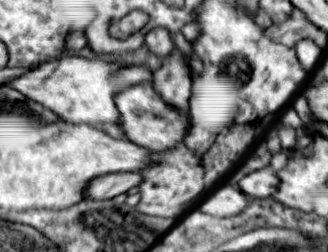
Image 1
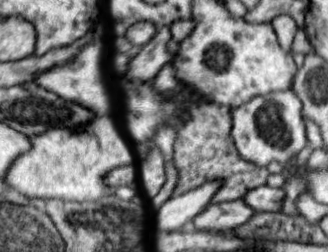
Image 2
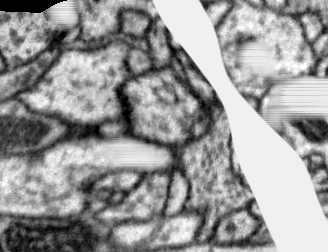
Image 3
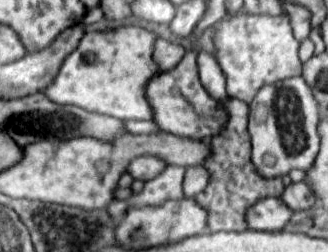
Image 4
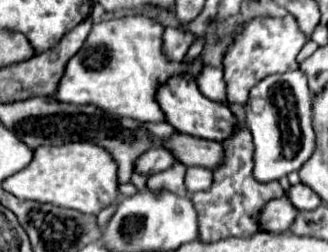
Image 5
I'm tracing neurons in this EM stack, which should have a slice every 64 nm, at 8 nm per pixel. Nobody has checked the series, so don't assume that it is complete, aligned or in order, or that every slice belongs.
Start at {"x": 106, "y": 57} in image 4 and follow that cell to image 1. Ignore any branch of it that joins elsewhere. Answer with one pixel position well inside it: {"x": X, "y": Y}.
{"x": 76, "y": 90}

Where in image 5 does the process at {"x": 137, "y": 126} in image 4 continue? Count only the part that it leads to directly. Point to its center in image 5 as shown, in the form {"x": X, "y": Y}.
{"x": 162, "y": 130}

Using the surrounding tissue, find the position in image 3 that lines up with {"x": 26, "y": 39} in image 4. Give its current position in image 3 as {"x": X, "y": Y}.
{"x": 14, "y": 54}

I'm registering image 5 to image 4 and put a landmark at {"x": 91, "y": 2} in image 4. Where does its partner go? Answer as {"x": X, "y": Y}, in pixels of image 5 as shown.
{"x": 92, "y": 2}

